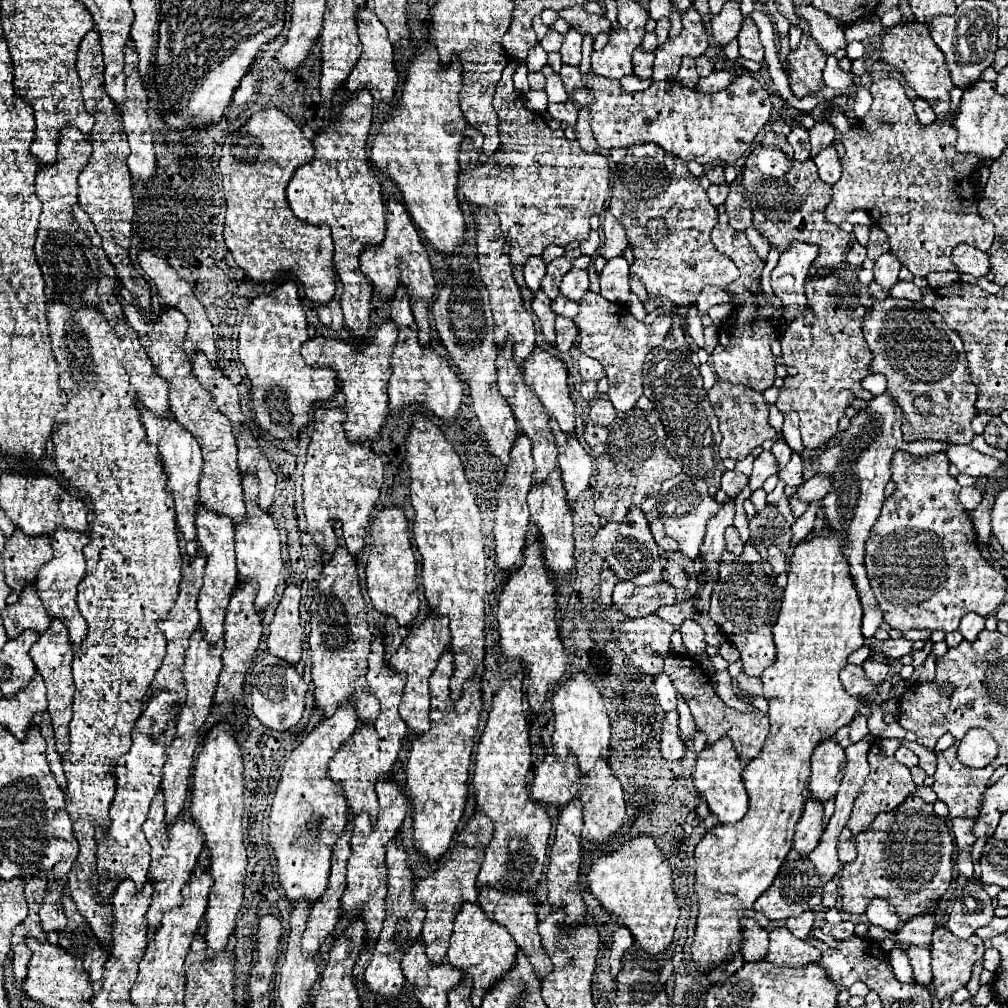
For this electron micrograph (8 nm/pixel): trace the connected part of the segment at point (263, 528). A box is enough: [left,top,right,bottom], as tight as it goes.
[235,473,283,613]

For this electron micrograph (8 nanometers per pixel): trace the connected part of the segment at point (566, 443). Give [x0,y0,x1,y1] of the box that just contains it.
[549,421,593,505]

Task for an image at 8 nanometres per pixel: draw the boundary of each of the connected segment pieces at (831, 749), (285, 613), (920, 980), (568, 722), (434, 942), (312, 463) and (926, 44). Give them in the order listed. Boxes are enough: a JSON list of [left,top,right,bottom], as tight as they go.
[[809,739,845,803],[267,583,301,665],[907,947,933,989],[551,673,609,775],[413,813,493,963],[303,407,383,557],[879,21,955,119]]

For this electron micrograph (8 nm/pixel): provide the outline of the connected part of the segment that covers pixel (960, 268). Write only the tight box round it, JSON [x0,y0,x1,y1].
[951,245,989,277]

